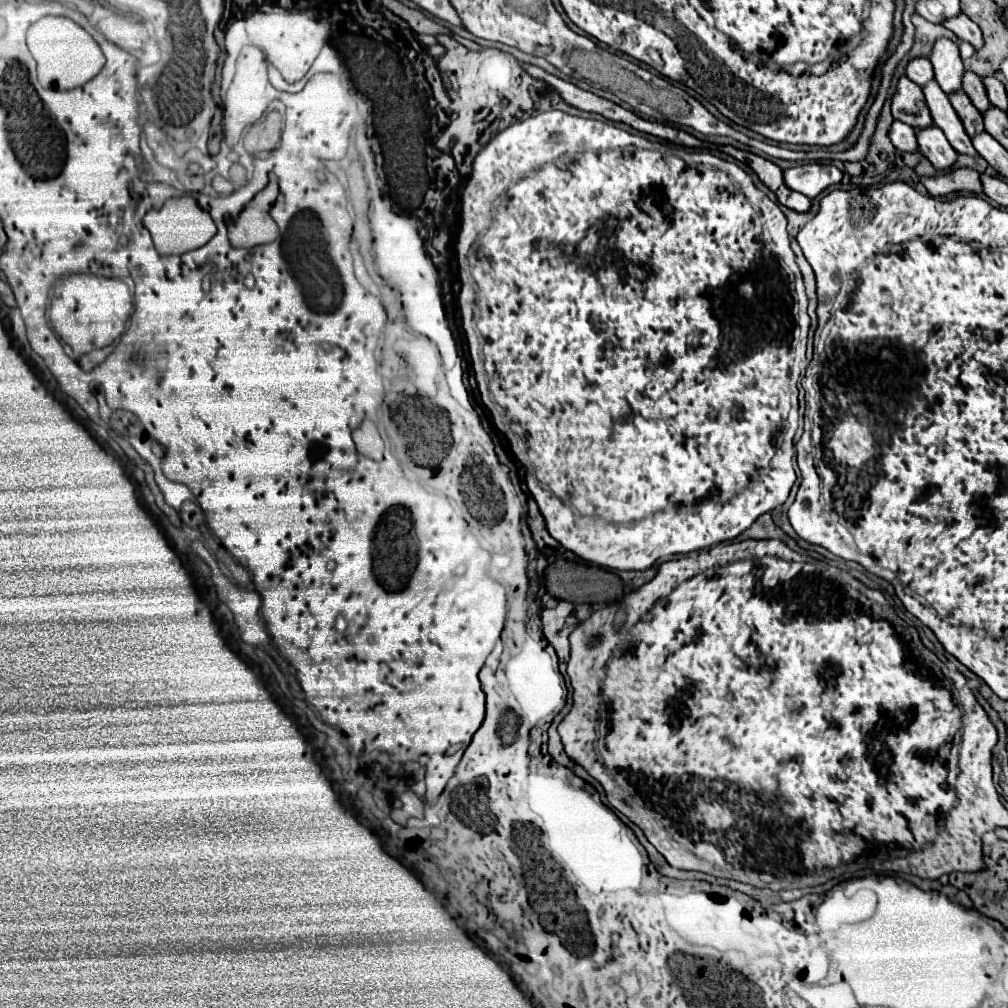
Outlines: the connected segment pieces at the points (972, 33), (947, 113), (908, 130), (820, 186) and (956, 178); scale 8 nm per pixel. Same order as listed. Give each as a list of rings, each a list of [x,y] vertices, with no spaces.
[[[959,15],[949,19],[947,23],[943,23],[947,29],[951,29],[959,41],[967,41],[971,43],[975,49],[983,47],[983,33],[979,31],[979,25],[975,25],[967,15]]]
[[[935,81],[927,83],[923,87],[923,93],[927,99],[927,107],[931,109],[931,115],[935,119],[935,125],[945,133],[945,137],[949,139],[953,149],[963,155],[979,157],[979,153],[975,151],[975,147],[971,143],[971,137],[965,135],[965,131],[963,131],[963,121],[959,119],[955,107],[951,107],[949,95],[943,93]]]
[[[895,121],[889,133],[891,133],[893,145],[895,145],[899,151],[909,151],[909,153],[913,153],[913,151],[919,149],[919,143],[917,143],[917,139],[915,139],[915,129],[913,129],[913,127],[909,127],[909,125],[901,123],[901,121]]]
[[[807,163],[807,165],[797,165],[785,171],[787,187],[807,195],[809,199],[815,199],[827,187],[841,183],[841,179],[843,179],[843,171],[837,169],[835,165]]]
[[[957,169],[939,177],[921,177],[921,183],[933,197],[945,197],[959,191],[983,195],[983,185],[979,179],[979,173],[973,169]]]

